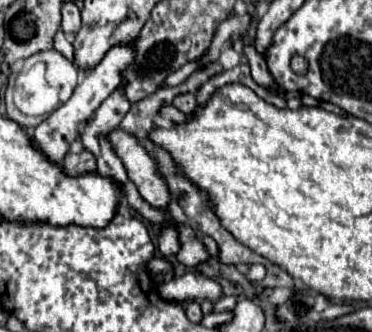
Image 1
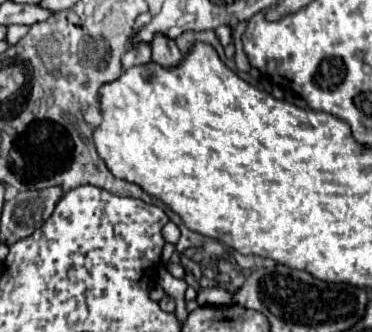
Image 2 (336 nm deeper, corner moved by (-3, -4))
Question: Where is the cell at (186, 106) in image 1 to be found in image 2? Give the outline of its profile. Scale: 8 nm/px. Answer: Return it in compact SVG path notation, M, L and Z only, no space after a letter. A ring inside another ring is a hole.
M156 34L156 38L152 38L152 60L162 66L176 66L182 60L182 52L172 38Z

